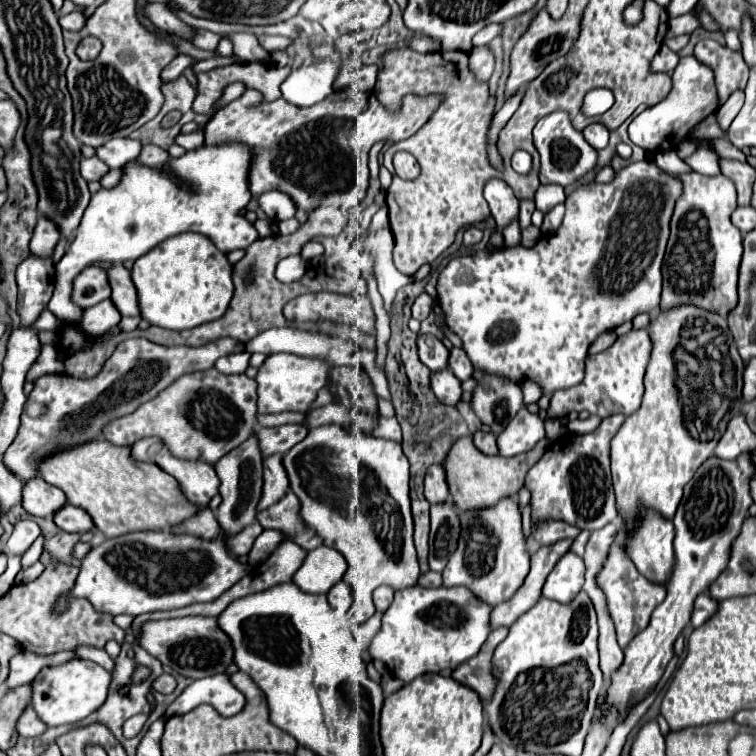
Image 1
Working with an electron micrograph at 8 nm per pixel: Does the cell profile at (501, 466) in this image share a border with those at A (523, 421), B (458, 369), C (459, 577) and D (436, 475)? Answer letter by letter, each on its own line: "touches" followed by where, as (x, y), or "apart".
A: touches (523, 451)
B: apart
C: touches (488, 507)
D: touches (445, 480)

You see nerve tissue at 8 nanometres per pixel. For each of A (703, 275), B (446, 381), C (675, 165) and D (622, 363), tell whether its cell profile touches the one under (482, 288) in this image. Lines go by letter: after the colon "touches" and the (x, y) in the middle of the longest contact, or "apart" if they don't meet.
A: touches (668, 239)
B: apart
C: touches (662, 169)
D: touches (577, 383)

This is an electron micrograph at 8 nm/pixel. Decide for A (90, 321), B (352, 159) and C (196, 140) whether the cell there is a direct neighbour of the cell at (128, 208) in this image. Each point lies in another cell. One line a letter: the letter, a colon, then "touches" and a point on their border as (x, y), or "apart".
A: touches (84, 331)
B: touches (252, 162)
C: touches (195, 147)

